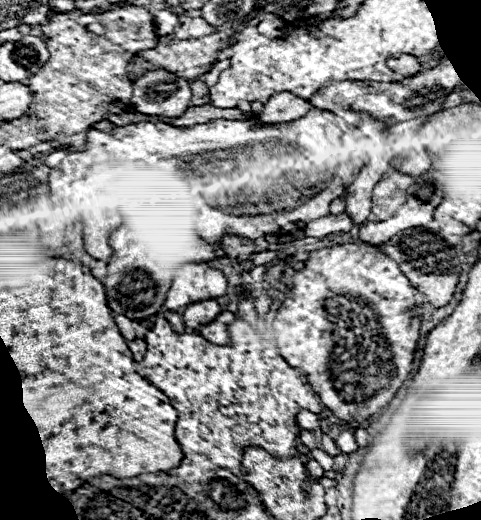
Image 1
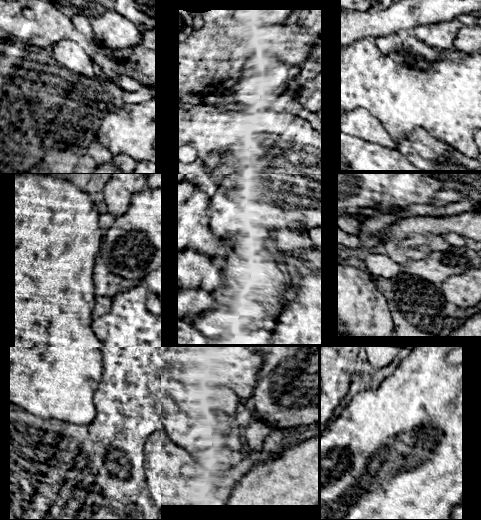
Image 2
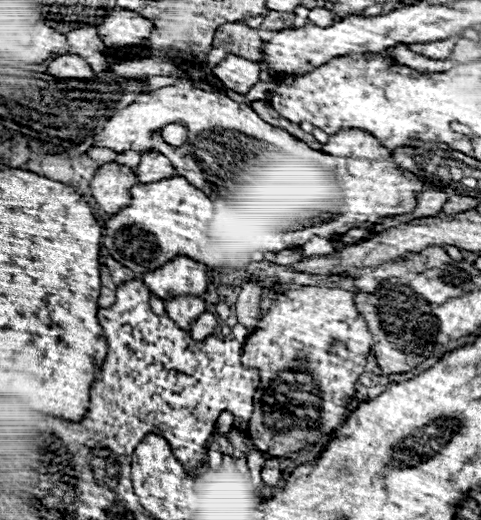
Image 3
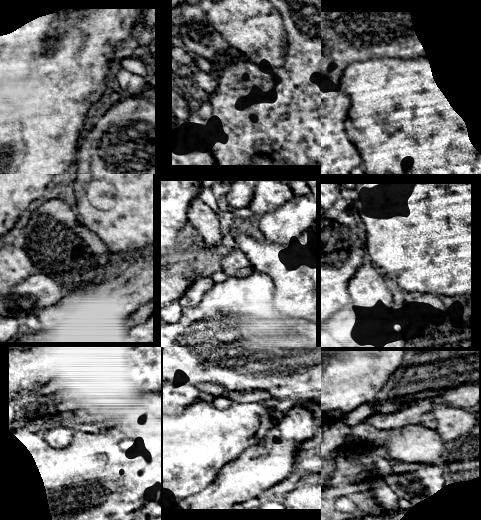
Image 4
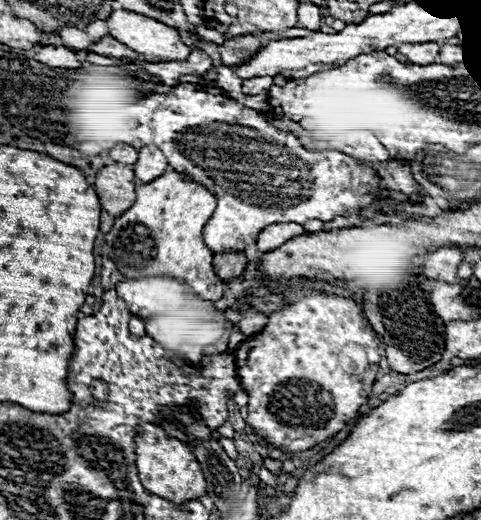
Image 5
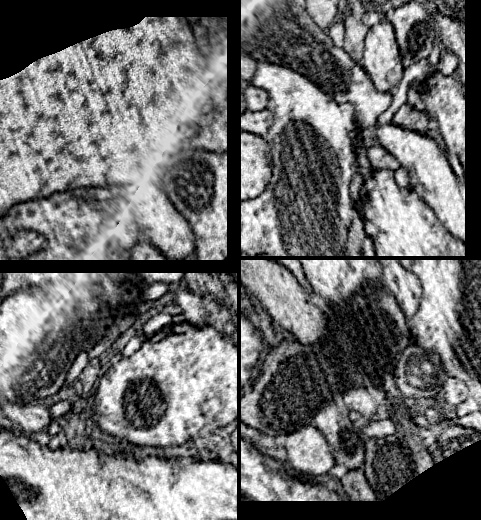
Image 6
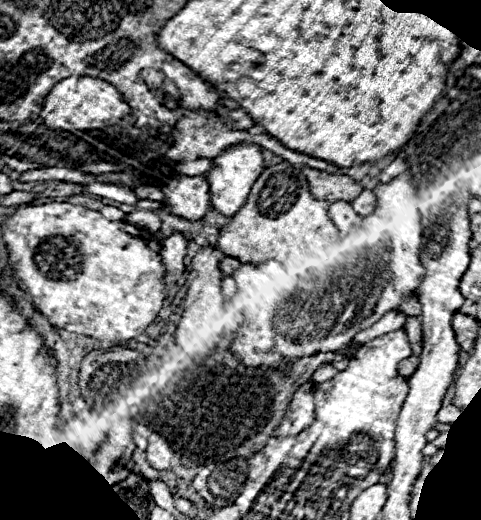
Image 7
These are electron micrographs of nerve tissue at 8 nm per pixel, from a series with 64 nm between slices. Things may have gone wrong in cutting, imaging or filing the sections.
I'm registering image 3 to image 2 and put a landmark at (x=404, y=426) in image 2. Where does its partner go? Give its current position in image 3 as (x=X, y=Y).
(x=411, y=429)

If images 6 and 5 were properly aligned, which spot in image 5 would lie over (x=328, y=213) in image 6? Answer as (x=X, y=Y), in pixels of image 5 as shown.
(x=274, y=151)

